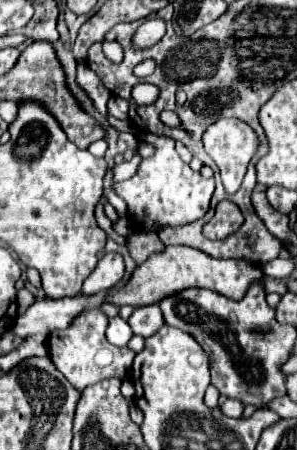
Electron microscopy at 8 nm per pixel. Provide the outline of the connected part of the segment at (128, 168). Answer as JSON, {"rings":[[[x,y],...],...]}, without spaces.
{"rings":[[[136,153],[130,161],[124,161],[124,163],[120,163],[120,165],[114,165],[114,183],[116,183],[116,181],[126,181],[126,179],[130,179],[130,177],[136,173],[140,161],[142,161],[142,157]]]}

